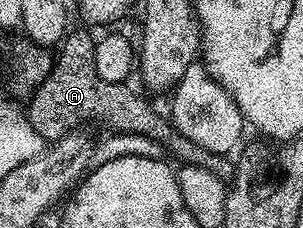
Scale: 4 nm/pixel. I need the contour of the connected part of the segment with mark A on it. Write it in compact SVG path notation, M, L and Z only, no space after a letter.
M74 33L72 36L60 41L61 50L56 53L51 70L45 80L39 86L35 87L28 99L29 108L26 109L26 117L31 127L37 131L40 136L47 142L56 142L63 138L64 135L74 133L79 122L99 122L114 133L137 134L149 136L151 140L161 143L168 152L184 165L195 165L213 172L217 178L224 184L230 183L235 177L236 163L226 154L209 152L208 149L201 147L199 144L189 140L188 137L181 136L174 131L174 126L168 117L162 116L155 112L152 106L139 94L137 94L127 82L107 81L101 78L94 67L94 53L96 52L96 39L85 34Z

